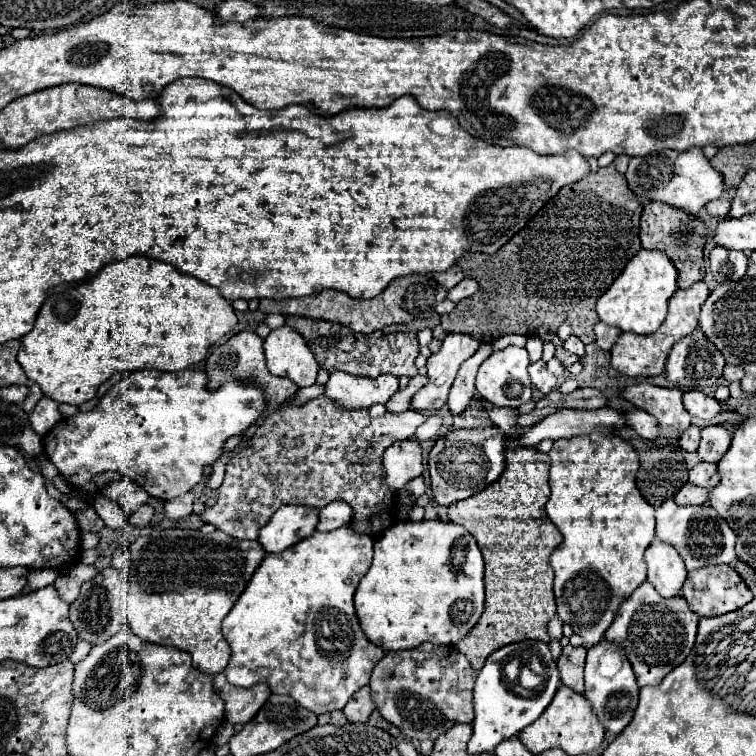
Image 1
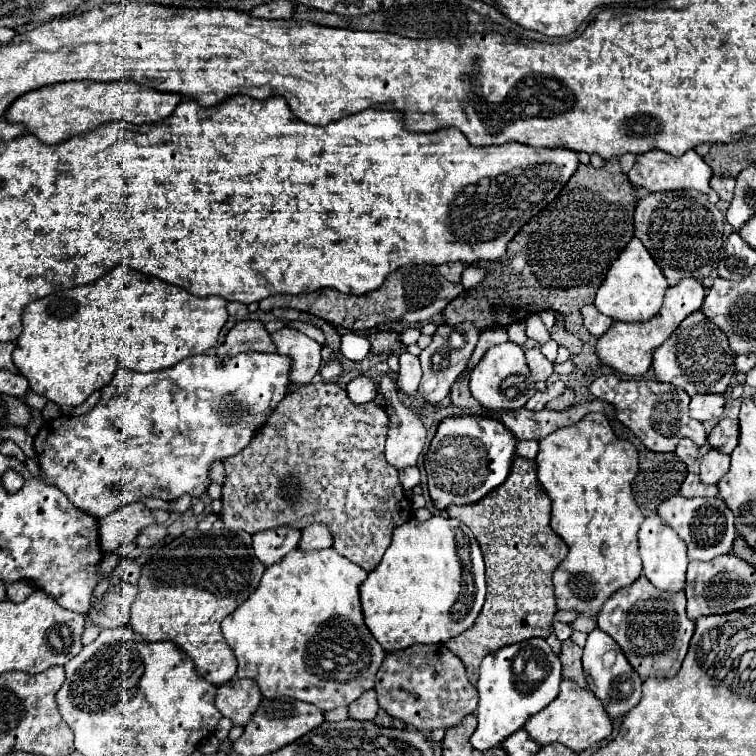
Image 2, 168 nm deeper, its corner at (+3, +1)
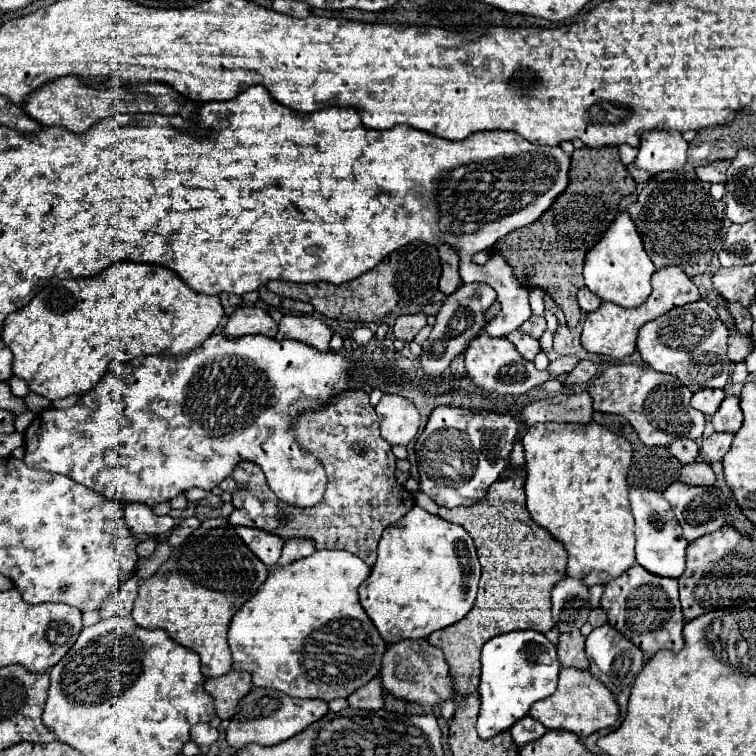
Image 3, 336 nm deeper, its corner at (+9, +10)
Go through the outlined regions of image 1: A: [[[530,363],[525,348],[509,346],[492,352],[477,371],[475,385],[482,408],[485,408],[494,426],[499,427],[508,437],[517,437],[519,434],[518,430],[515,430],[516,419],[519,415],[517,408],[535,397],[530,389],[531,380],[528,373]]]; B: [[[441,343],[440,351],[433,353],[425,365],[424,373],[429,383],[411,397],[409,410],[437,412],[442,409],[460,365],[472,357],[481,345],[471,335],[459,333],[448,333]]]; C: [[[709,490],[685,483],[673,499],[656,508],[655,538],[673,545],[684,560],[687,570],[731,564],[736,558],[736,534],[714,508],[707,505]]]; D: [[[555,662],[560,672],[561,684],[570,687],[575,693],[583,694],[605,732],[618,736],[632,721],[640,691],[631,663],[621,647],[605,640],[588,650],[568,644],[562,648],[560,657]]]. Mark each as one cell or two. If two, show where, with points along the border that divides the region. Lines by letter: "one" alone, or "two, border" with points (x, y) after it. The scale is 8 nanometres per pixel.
A: two, border (479, 398), (482, 397), (497, 406), (510, 406), (516, 409)
B: one
C: two, border (673, 499), (680, 505), (706, 504)
D: two, border (587, 650), (584, 662), (583, 693)

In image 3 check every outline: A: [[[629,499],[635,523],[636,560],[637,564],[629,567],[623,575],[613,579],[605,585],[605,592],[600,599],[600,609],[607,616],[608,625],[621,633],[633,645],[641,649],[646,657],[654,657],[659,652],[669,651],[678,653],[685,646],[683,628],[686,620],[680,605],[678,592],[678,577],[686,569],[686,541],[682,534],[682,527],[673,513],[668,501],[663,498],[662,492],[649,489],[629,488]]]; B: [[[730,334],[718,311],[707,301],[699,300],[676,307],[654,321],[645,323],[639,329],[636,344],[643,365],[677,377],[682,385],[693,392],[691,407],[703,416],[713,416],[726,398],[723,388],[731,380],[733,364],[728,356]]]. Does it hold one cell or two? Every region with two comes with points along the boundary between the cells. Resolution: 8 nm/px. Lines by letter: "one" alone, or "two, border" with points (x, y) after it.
A: two, border (637, 564), (640, 564), (654, 574), (677, 578)
B: two, border (722, 388), (705, 387), (693, 394)

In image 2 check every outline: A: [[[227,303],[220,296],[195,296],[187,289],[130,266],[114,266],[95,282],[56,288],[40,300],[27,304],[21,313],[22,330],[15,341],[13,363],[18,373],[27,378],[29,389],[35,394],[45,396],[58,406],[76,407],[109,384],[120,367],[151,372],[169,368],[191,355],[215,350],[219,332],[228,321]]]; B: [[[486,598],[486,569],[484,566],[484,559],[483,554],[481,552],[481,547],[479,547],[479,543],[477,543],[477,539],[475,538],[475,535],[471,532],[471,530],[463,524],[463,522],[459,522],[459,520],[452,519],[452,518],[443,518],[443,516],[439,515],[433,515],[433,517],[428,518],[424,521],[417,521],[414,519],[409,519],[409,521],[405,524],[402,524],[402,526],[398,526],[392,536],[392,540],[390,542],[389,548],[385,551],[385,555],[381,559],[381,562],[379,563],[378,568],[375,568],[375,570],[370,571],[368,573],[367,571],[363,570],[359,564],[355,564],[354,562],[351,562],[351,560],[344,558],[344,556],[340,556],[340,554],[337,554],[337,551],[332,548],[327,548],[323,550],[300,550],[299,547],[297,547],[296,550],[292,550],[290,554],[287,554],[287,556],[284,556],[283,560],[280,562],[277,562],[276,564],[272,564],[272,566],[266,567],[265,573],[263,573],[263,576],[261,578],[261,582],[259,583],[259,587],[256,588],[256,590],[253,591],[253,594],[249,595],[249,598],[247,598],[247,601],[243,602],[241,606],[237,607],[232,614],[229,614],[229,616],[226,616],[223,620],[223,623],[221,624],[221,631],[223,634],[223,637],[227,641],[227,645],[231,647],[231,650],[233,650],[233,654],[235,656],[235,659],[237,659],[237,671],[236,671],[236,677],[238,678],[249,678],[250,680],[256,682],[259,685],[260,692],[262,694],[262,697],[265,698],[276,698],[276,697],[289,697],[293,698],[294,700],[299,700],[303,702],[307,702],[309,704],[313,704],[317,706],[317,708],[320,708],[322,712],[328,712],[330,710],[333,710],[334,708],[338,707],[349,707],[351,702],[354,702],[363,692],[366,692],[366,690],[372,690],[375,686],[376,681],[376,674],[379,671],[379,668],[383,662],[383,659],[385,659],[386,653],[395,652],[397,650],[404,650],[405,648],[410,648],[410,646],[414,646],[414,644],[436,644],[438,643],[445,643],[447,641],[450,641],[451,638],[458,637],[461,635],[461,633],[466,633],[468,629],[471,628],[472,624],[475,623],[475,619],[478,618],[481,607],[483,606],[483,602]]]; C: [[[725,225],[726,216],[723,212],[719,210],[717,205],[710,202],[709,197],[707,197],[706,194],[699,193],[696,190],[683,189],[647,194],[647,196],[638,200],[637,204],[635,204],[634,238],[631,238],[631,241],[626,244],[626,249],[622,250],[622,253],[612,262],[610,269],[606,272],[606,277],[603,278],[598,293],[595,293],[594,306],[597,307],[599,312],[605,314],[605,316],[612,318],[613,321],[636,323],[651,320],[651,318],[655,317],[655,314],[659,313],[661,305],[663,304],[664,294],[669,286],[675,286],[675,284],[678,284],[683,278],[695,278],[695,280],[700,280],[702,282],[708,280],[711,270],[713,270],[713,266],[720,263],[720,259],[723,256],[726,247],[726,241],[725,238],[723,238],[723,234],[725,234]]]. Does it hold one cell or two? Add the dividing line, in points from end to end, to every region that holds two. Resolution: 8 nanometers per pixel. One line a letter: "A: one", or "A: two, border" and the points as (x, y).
A: one
B: two, border (368, 573), (359, 586), (359, 600), (363, 621), (385, 653)
C: two, border (634, 237), (644, 245), (669, 285)

